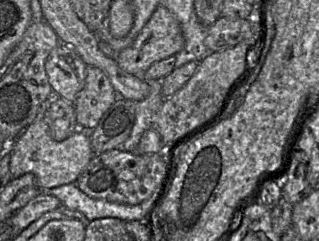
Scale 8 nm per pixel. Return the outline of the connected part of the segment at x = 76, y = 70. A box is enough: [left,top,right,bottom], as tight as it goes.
[45,39,87,104]

